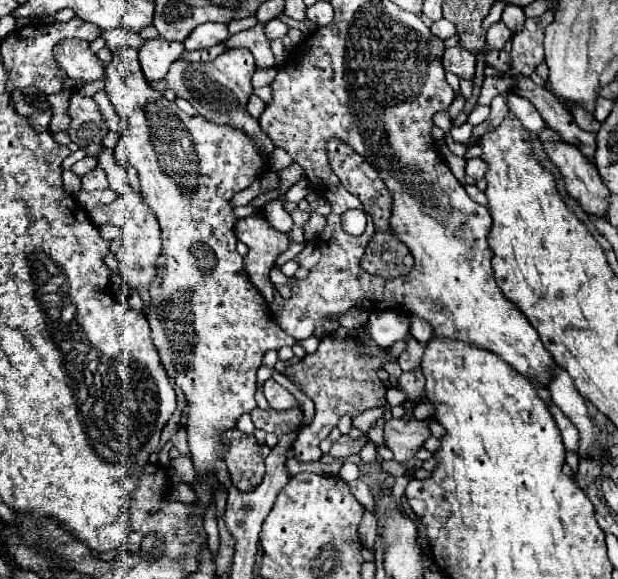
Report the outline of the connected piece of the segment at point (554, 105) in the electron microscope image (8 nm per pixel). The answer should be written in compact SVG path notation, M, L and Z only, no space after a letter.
M518 74L512 80L514 80L512 92L516 92L518 96L530 100L534 104L534 108L542 114L544 122L552 130L556 130L558 134L562 134L564 142L578 146L588 158L594 156L594 150L596 150L594 134L580 130L578 124L572 122L570 110L566 110L566 106L562 106L562 102L552 92L548 92L544 86L534 84L528 76L520 76Z

